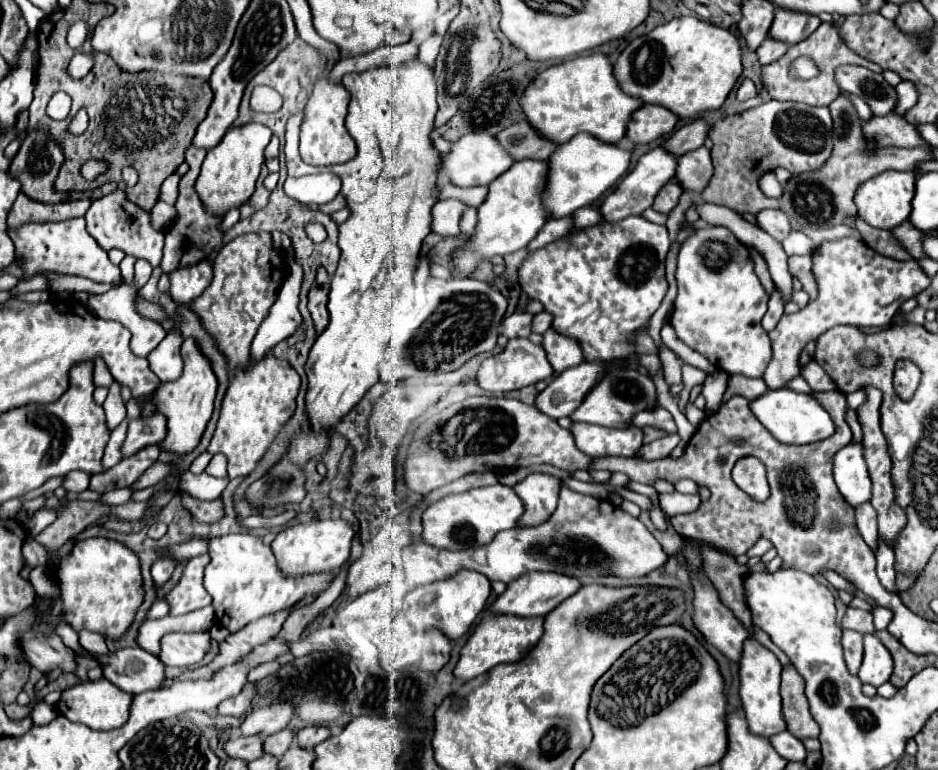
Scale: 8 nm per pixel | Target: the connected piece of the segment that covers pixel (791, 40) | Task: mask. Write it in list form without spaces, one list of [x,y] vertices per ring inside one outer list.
[[[776,10],[768,36],[784,42],[788,46],[794,46],[794,44],[806,40],[818,26],[820,26],[818,16],[798,14],[798,12],[788,12],[788,10]]]

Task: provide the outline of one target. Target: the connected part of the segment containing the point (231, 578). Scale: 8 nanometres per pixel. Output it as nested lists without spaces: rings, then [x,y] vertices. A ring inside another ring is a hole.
[[[252,534],[212,537],[208,554],[210,554],[210,564],[206,566],[204,572],[204,586],[212,596],[216,620],[224,624],[230,632],[238,632],[252,620],[292,608],[310,596],[318,598],[332,586],[334,580],[334,572],[306,574],[294,578],[282,574],[282,570],[278,570],[270,546],[264,544],[260,536]]]

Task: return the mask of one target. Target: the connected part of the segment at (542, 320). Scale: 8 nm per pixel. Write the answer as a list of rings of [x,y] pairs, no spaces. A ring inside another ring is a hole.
[[[540,312],[534,316],[534,322],[532,322],[532,332],[538,332],[538,334],[544,334],[550,326],[552,326],[552,320],[554,316],[546,314],[546,312]]]

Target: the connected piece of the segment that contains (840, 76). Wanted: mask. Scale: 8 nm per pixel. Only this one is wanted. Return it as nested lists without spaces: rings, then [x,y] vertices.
[[[842,66],[836,70],[836,82],[842,92],[850,92],[862,98],[876,116],[888,116],[896,108],[896,88],[890,86],[882,74],[862,66]]]

